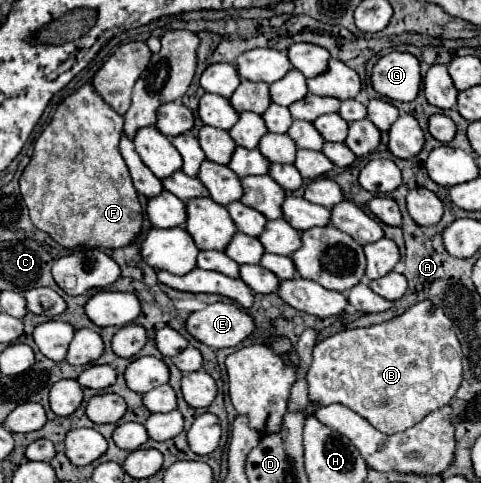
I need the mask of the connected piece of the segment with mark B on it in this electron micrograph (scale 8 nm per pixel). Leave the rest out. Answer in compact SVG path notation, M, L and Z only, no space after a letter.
M429 300L417 302L413 308L389 322L381 322L369 328L343 330L317 342L313 348L313 362L307 372L309 406L305 414L309 416L317 402L339 402L367 418L377 430L387 436L405 432L407 428L419 424L427 414L449 404L463 378L461 358L461 346L453 328L449 326L449 318L443 316L443 312L437 310L437 306Z

